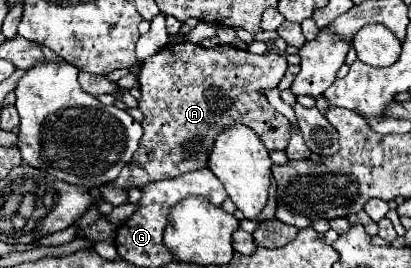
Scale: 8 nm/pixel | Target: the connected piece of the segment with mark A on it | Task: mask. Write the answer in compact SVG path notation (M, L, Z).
M193 43L165 45L161 51L147 57L141 65L141 71L139 71L141 99L139 99L137 107L145 115L145 119L141 123L143 137L141 137L139 149L135 151L131 163L127 163L127 167L123 167L119 177L115 181L111 181L109 185L121 187L121 189L131 189L131 187L141 189L159 179L179 177L189 171L205 169L211 147L213 147L219 131L225 131L227 127L233 127L233 125L251 127L269 151L285 149L291 139L291 123L287 117L277 113L267 101L267 93L279 85L285 71L287 71L287 61L277 51L267 51L265 55L255 55L245 49L237 49L233 45L217 45L211 49L205 49L205 47L193 45Z

